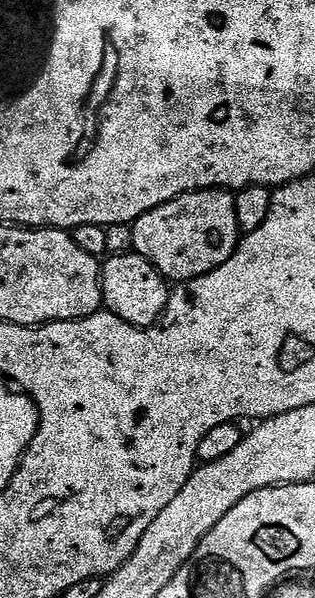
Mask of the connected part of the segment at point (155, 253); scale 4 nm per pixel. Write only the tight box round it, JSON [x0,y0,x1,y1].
[132,190,239,284]

